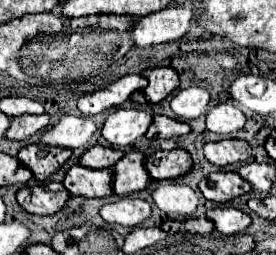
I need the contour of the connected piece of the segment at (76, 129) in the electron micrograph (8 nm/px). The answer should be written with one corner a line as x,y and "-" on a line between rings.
61,117
55,125
51,125
43,137
41,143
53,145
53,147
65,147
65,149
77,149
85,147
95,133
95,121
91,117

